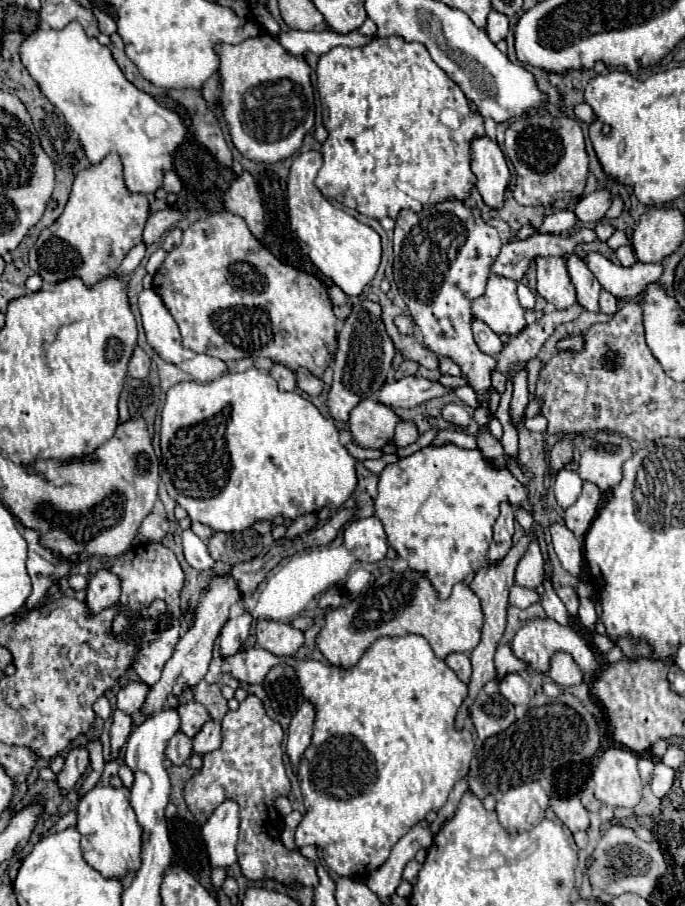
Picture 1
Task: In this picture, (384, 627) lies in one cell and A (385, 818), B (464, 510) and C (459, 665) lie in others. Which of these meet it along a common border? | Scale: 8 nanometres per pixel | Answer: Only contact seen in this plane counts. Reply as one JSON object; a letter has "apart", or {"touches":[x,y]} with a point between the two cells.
{"A":{"touches":[380,638]},"B":{"touches":[432,584]},"C":{"touches":[455,652]}}

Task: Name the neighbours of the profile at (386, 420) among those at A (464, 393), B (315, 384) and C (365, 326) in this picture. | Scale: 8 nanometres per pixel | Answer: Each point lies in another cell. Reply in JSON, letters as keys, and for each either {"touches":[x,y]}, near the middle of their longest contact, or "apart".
{"A":"apart","B":"apart","C":{"touches":[355,406]}}

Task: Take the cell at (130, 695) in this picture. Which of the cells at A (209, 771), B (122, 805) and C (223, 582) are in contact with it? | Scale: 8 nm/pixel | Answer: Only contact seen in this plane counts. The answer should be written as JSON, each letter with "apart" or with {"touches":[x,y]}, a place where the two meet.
{"A":"apart","B":"apart","C":{"touches":[145,698]}}

